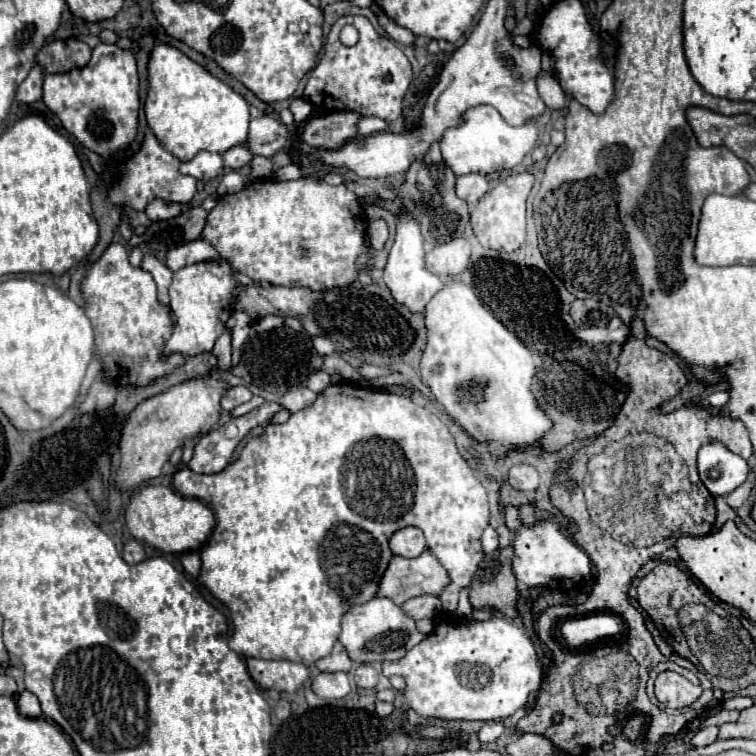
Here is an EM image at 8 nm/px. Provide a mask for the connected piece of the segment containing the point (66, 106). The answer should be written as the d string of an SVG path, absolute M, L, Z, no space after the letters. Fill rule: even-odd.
M100 43L92 51L92 59L86 67L72 69L70 73L44 75L42 101L54 115L58 115L62 127L84 147L110 159L120 149L128 147L136 135L140 109L136 59L116 45Z

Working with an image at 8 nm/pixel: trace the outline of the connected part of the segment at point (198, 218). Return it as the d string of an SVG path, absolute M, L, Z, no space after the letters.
M192 207L180 215L180 229L182 229L184 241L194 241L200 237L206 225L206 215L208 213L202 207Z

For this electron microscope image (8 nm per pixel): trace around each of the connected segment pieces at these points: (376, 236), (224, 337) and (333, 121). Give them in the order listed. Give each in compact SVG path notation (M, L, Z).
M378 219L378 221L370 223L368 235L370 235L370 245L372 245L376 251L380 251L380 249L384 247L386 239L388 239L388 225L386 225L386 221L384 221L384 219Z
M226 327L224 333L218 337L212 353L218 357L218 369L226 369L230 367L230 359L232 359L232 333Z
M338 111L326 117L308 119L302 127L302 139L310 147L322 149L338 149L348 139L356 137L356 123L362 119L354 111Z

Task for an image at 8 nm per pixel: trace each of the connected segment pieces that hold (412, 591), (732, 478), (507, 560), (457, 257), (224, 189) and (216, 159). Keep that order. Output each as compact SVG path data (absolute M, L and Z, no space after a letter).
M424 549L424 553L414 559L392 555L388 569L380 579L376 597L388 597L396 605L402 605L404 601L420 595L440 597L448 585L450 577L446 569L430 553L430 549Z
M717 440L703 445L697 455L697 469L706 489L718 497L740 487L748 477L748 463Z
M512 545L500 549L500 565L498 565L498 553L490 553L482 559L472 583L470 583L470 603L476 609L482 607L494 607L506 617L516 617L516 599L518 599L518 589L516 589L516 577L512 575Z
M452 239L426 253L426 267L438 277L456 277L466 271L470 261L470 243L466 239Z
M230 171L230 173L224 173L220 185L218 185L218 195L226 195L226 193L238 193L240 189L244 189L244 185L248 183L248 177L238 173L238 171Z
M200 151L190 161L180 163L180 173L192 175L194 179L200 179L204 183L222 175L222 171L224 171L222 157L216 153L210 153L210 151Z

